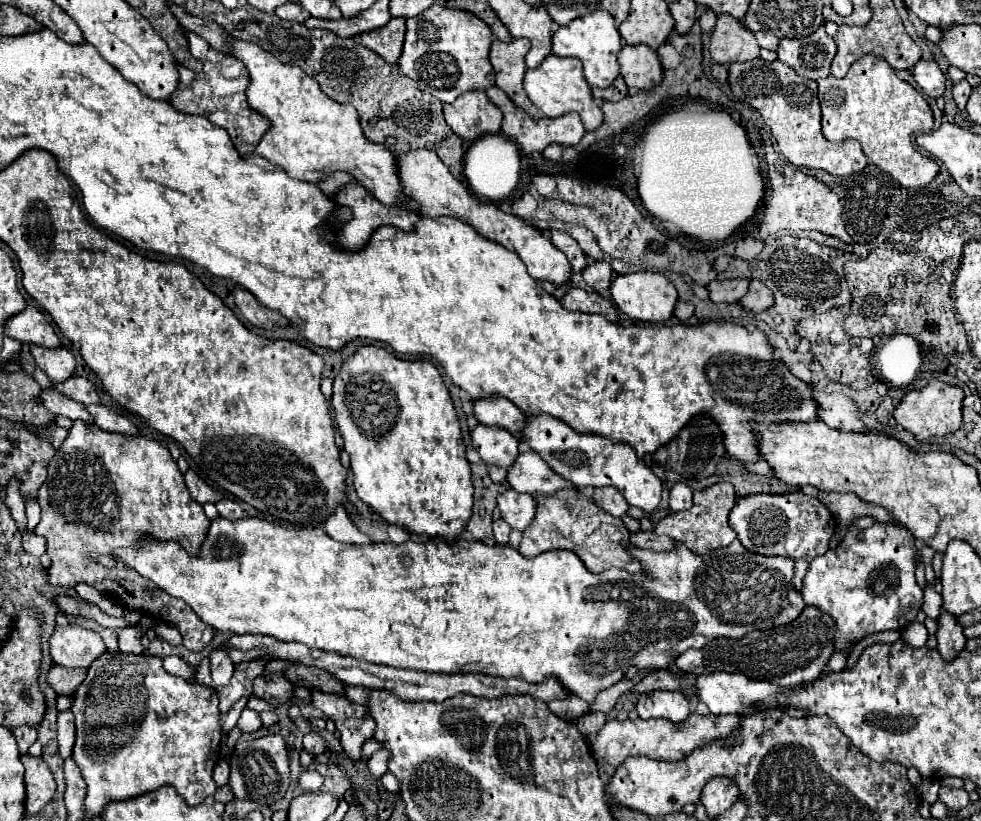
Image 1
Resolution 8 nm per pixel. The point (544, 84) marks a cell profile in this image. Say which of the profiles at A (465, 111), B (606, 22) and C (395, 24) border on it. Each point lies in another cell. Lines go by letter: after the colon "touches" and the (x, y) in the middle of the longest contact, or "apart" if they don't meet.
A: apart
B: touches (581, 65)
C: apart

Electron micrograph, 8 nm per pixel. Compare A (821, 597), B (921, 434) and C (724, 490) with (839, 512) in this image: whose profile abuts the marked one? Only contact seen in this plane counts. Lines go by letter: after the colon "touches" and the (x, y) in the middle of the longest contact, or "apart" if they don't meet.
A: touches (887, 524)
B: apart
C: apart

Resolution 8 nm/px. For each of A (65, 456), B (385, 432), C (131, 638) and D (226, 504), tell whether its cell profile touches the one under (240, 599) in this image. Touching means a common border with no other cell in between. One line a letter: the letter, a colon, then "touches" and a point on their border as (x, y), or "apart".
A: touches (153, 581)
B: touches (445, 539)
C: apart
D: touches (231, 519)

